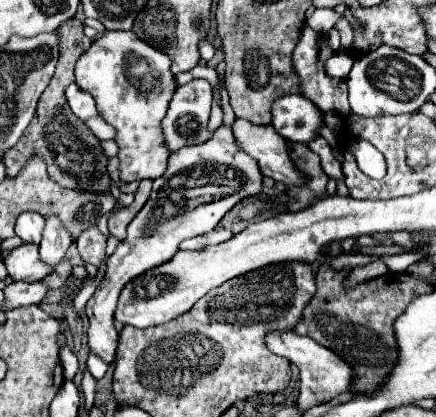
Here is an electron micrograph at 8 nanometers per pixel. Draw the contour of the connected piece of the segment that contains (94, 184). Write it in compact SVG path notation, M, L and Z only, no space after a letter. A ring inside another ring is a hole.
M77 18L59 26L57 38L59 38L57 70L49 86L39 98L35 116L29 124L29 134L25 134L25 144L31 146L35 156L43 158L43 162L47 164L49 176L59 186L85 190L85 192L97 192L97 194L109 194L109 188L111 188L111 178L107 172L109 158L105 156L101 148L101 140L95 138L95 134L85 126L83 120L71 114L71 108L67 106L67 98L65 98L65 88L71 82L75 82L75 76L73 76L75 58L79 58L79 54L83 54L83 50L91 46L91 40L83 34L83 22L79 22Z

